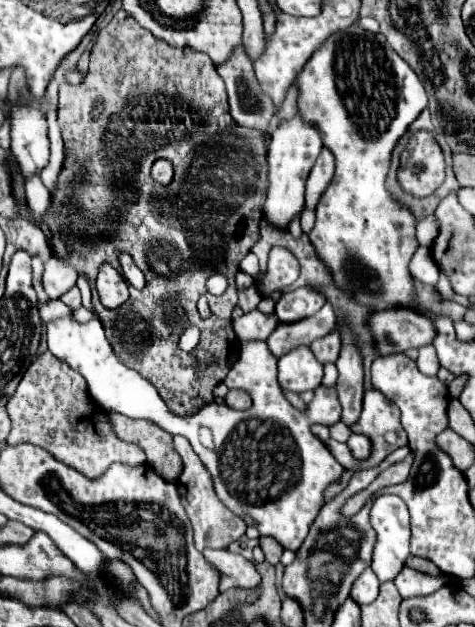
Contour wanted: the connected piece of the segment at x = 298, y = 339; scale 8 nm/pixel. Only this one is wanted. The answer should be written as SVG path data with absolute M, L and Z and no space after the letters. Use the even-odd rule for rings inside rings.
M327 301L313 317L295 323L281 323L267 339L271 353L279 359L297 345L311 345L311 341L327 335L335 329L335 313L331 303Z

